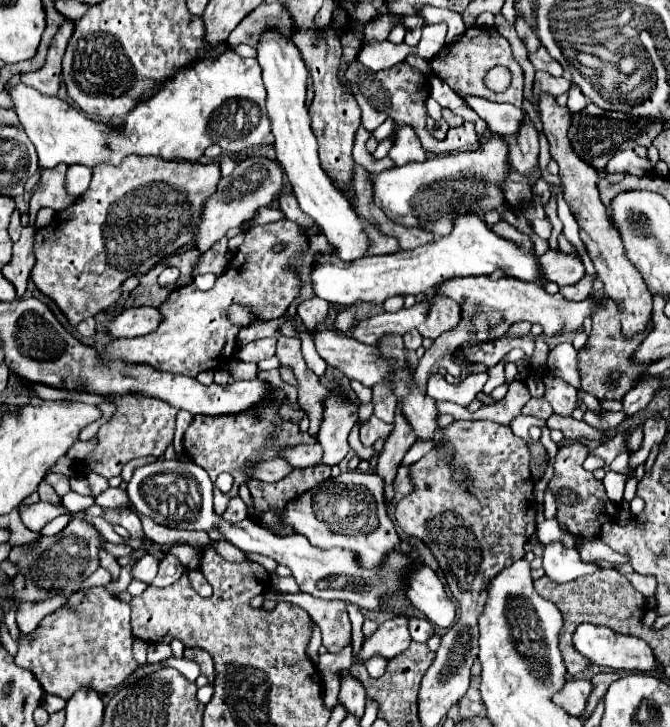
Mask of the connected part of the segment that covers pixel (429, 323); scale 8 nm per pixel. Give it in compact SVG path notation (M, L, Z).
M435 297L435 305L423 325L419 325L419 333L429 339L437 339L441 333L455 329L461 319L461 305L457 305L449 297Z

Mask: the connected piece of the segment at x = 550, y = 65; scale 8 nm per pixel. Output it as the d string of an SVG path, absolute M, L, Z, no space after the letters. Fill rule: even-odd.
M539 47L539 51L529 57L529 61L535 65L535 69L547 71L547 73L551 73L553 77L561 77L561 75L563 75L563 67L561 67L561 65L547 53L547 49L543 49L543 47Z

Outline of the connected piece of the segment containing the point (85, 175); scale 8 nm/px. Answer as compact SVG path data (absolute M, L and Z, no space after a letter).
M71 165L67 169L67 179L65 179L65 189L69 195L73 195L75 199L81 197L87 187L89 187L89 181L91 181L91 169L89 167L83 167L83 165Z

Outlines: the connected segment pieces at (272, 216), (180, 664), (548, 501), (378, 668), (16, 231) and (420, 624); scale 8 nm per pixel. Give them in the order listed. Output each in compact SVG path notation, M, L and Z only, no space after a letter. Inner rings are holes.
M263 207L263 209L259 209L257 211L257 215L255 215L255 219L249 223L249 225L263 225L263 223L269 223L269 221L281 221L281 219L285 219L285 215L283 215L283 211L281 209L275 209L275 207Z
M165 659L163 665L177 669L189 681L195 681L199 677L199 665L193 663L193 661L189 661L189 659Z
M547 487L544 494L543 514L546 519L551 519L556 516L557 505L553 492Z
M373 655L373 657L369 657L367 663L365 663L369 675L375 677L375 679L381 677L381 675L387 671L387 665L389 665L389 659L383 657L383 655Z
M15 209L15 211L13 211L13 215L11 215L10 225L9 225L9 235L13 242L16 242L17 239L20 238L21 229L22 229L20 216L21 213L19 212L19 209Z
M415 617L415 619L411 619L409 625L411 625L411 637L417 643L425 643L427 639L431 639L435 635L435 629L433 629L433 625L427 619Z

